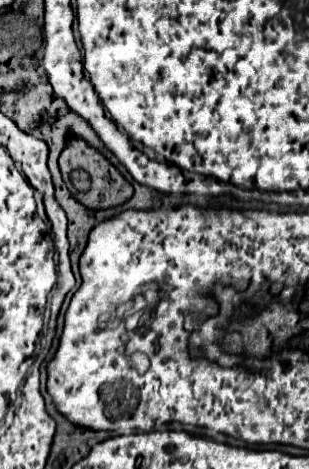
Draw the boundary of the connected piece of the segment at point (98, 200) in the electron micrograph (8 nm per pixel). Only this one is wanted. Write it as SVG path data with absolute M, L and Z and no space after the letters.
M72 140L72 144L68 144L64 148L64 152L60 154L60 172L62 172L64 180L68 180L70 170L74 170L74 168L86 170L90 174L90 180L92 180L90 192L76 192L76 190L72 190L74 198L80 204L84 204L86 208L90 208L90 210L106 210L106 208L114 208L114 206L120 206L126 200L130 200L132 186L122 178L122 174L98 150L94 150L88 144L84 144L84 140Z

